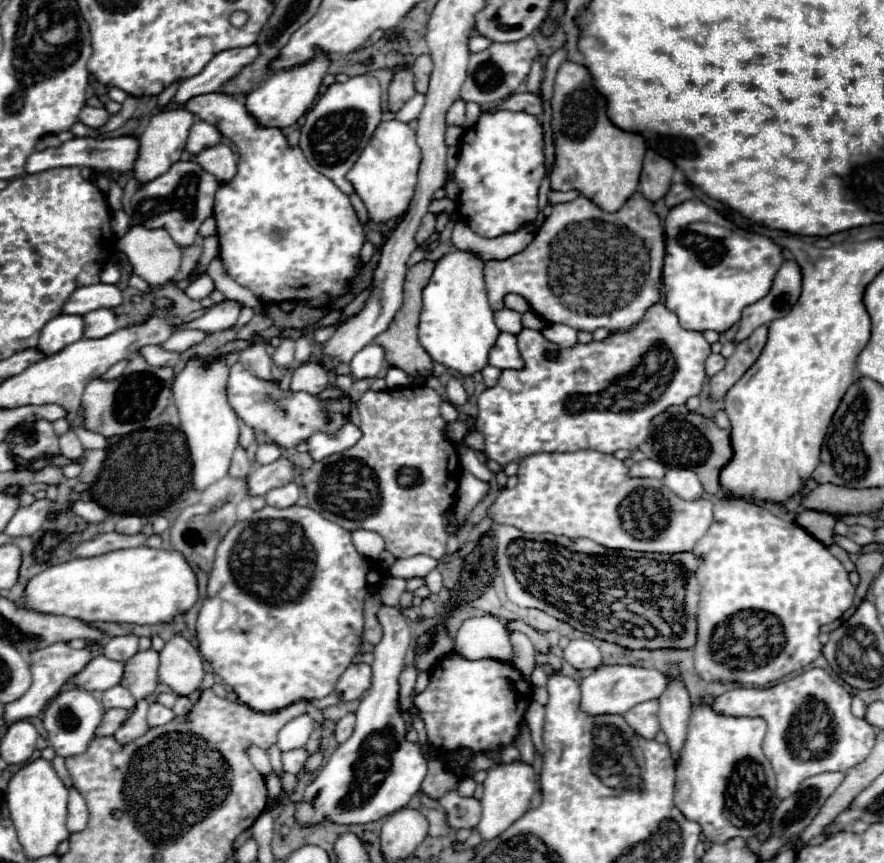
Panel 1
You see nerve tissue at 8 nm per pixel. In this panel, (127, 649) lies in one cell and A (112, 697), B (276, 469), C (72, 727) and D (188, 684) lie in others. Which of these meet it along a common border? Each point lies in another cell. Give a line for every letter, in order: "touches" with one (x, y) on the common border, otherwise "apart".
A: apart
B: apart
C: apart
D: apart

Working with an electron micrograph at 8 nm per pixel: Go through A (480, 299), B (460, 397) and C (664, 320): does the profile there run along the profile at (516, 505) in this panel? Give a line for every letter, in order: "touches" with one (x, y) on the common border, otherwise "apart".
A: apart
B: apart
C: touches (566, 452)

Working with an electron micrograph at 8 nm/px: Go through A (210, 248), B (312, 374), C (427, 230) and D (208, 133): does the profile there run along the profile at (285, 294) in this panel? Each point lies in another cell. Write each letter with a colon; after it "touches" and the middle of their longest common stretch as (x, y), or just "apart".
A: touches (219, 244)
B: apart
C: apart
D: touches (212, 124)

